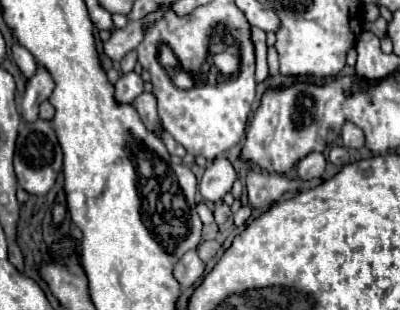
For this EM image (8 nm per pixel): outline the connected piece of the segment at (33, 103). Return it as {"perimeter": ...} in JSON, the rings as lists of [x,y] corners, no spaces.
{"perimeter":[[[37,67],[37,73],[27,81],[27,91],[25,91],[25,97],[21,103],[21,115],[27,123],[37,119],[39,105],[49,99],[49,95],[53,93],[53,87],[55,87],[55,83],[53,83],[51,75],[43,67]]]}

